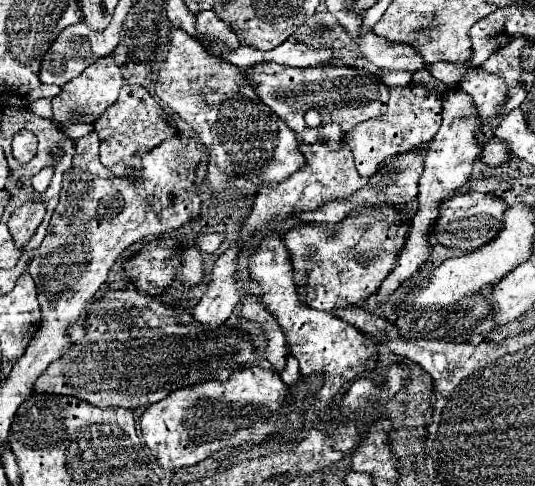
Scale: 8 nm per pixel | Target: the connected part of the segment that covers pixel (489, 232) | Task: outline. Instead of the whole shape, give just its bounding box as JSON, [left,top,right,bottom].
[430,191,508,249]

